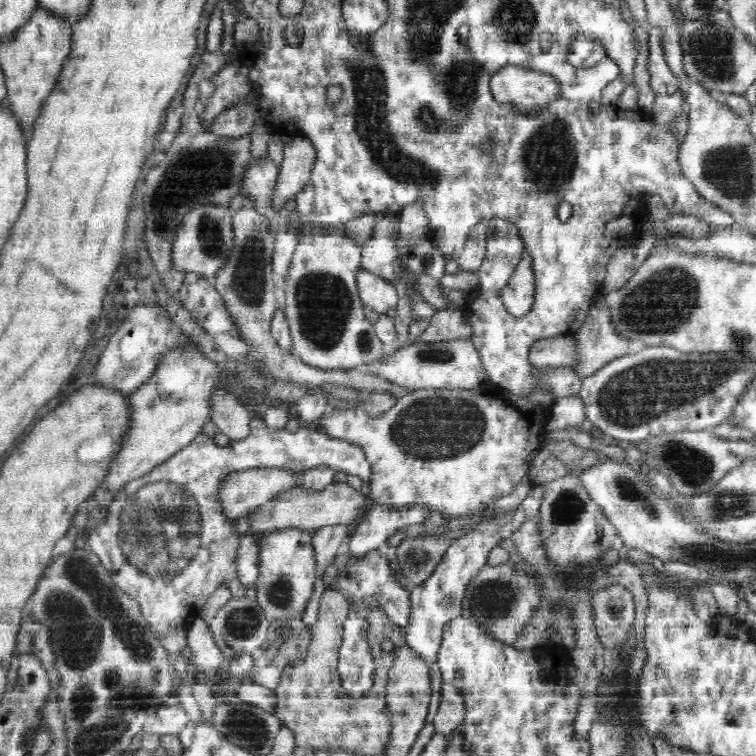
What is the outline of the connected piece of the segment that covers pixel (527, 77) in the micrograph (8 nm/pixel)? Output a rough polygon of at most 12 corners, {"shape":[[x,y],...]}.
{"shape":[[508,64],[490,80],[494,99],[520,113],[560,96],[558,81]]}

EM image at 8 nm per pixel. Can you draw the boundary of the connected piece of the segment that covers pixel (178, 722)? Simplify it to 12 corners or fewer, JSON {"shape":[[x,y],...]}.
{"shape":[[160,706],[146,718],[147,734],[178,734],[190,722],[180,706]]}

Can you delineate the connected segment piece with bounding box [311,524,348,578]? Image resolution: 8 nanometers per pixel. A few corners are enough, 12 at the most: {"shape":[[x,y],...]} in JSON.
{"shape":[[348,526],[312,531],[316,576],[325,578]]}

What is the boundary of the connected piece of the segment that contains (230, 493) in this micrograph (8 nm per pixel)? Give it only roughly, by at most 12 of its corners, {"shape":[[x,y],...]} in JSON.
{"shape":[[255,468],[226,475],[217,497],[239,519],[300,486],[303,472]]}

